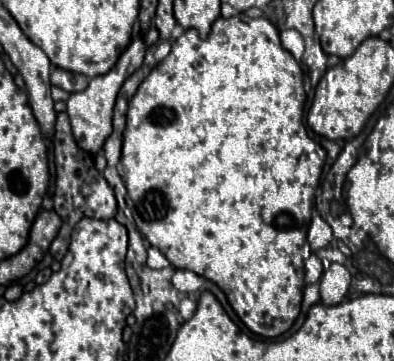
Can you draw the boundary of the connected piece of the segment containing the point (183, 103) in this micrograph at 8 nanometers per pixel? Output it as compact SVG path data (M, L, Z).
M233 16L233 18L217 18L211 34L201 40L195 30L185 30L179 40L173 42L169 56L157 64L151 74L139 84L135 96L131 98L127 111L127 128L123 134L123 170L125 170L125 186L129 196L129 208L133 214L133 220L141 234L147 238L147 242L153 248L159 248L171 266L181 270L191 270L207 280L213 280L227 296L229 304L233 306L235 314L241 318L241 322L259 336L265 338L277 338L285 334L301 310L301 298L305 288L304 261L312 254L307 242L307 228L311 224L311 212L313 212L313 196L319 186L323 162L325 162L325 150L313 142L307 136L307 130L303 124L306 93L303 83L303 70L297 64L297 60L281 46L279 30L271 24L267 18L245 18L245 16Z

